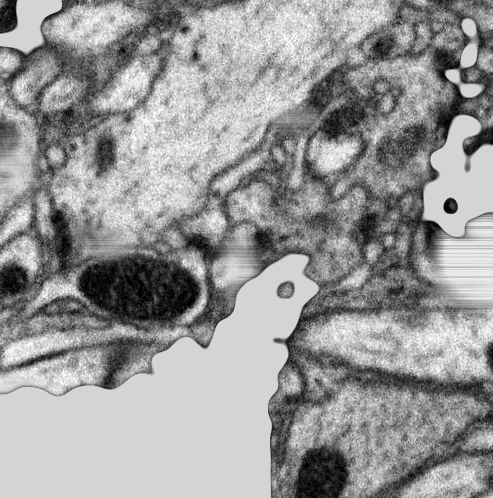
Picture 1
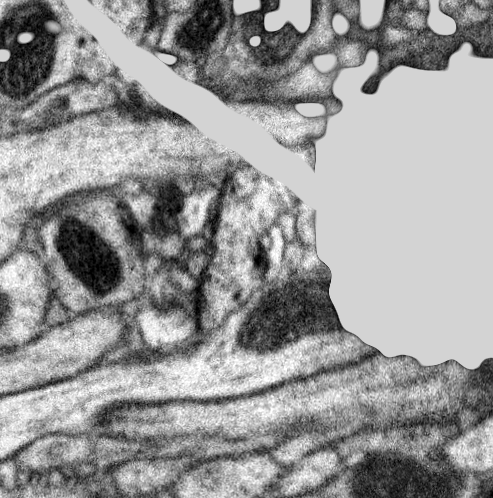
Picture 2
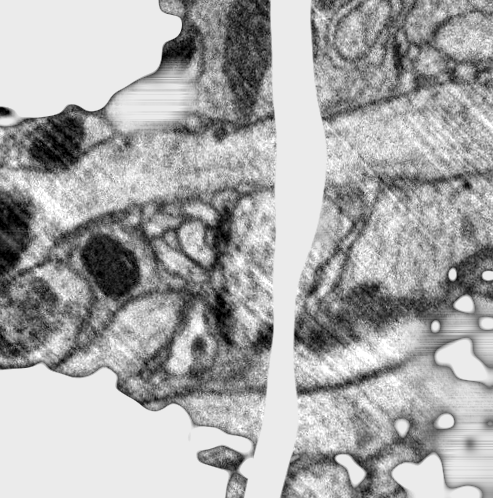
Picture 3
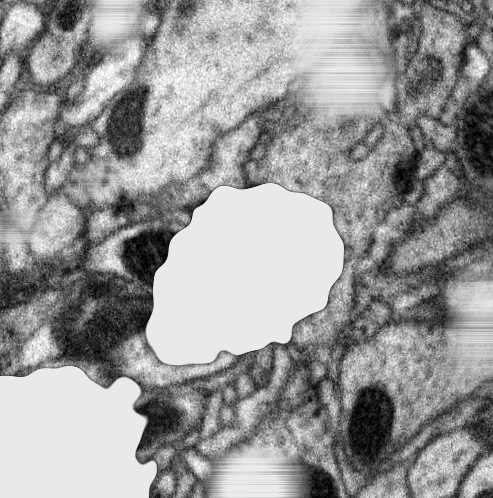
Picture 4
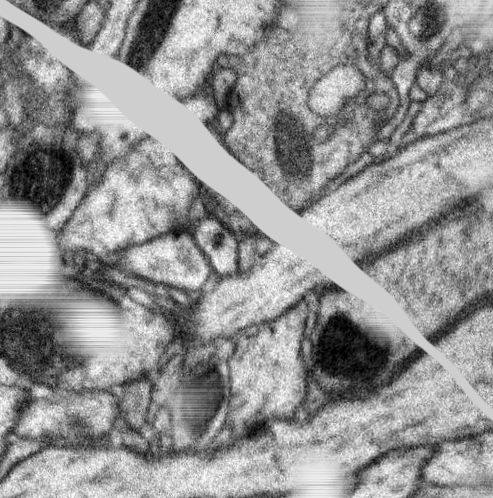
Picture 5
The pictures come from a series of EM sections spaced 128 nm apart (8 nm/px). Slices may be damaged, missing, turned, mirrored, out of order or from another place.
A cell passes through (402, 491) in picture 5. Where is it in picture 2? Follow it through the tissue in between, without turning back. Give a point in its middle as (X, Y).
(220, 486)

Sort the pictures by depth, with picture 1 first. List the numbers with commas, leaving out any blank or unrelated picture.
1, 4, 5, 3, 2

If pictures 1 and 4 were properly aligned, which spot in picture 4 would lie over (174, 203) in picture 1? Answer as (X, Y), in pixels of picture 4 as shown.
(196, 175)

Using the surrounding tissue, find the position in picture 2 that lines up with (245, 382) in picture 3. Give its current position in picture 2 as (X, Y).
(225, 382)

